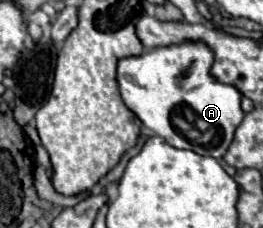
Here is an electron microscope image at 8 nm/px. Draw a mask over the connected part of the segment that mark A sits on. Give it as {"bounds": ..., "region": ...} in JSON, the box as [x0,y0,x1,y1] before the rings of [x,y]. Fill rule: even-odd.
{"bounds":[118,43,244,159],"region":[[[184,43],[184,45],[170,45],[152,49],[138,57],[126,57],[118,63],[118,87],[126,107],[156,135],[164,137],[176,149],[188,149],[198,155],[208,155],[214,159],[222,159],[228,151],[234,131],[240,125],[244,113],[240,109],[242,93],[232,87],[218,83],[210,75],[212,65],[212,51],[204,43]]]}

